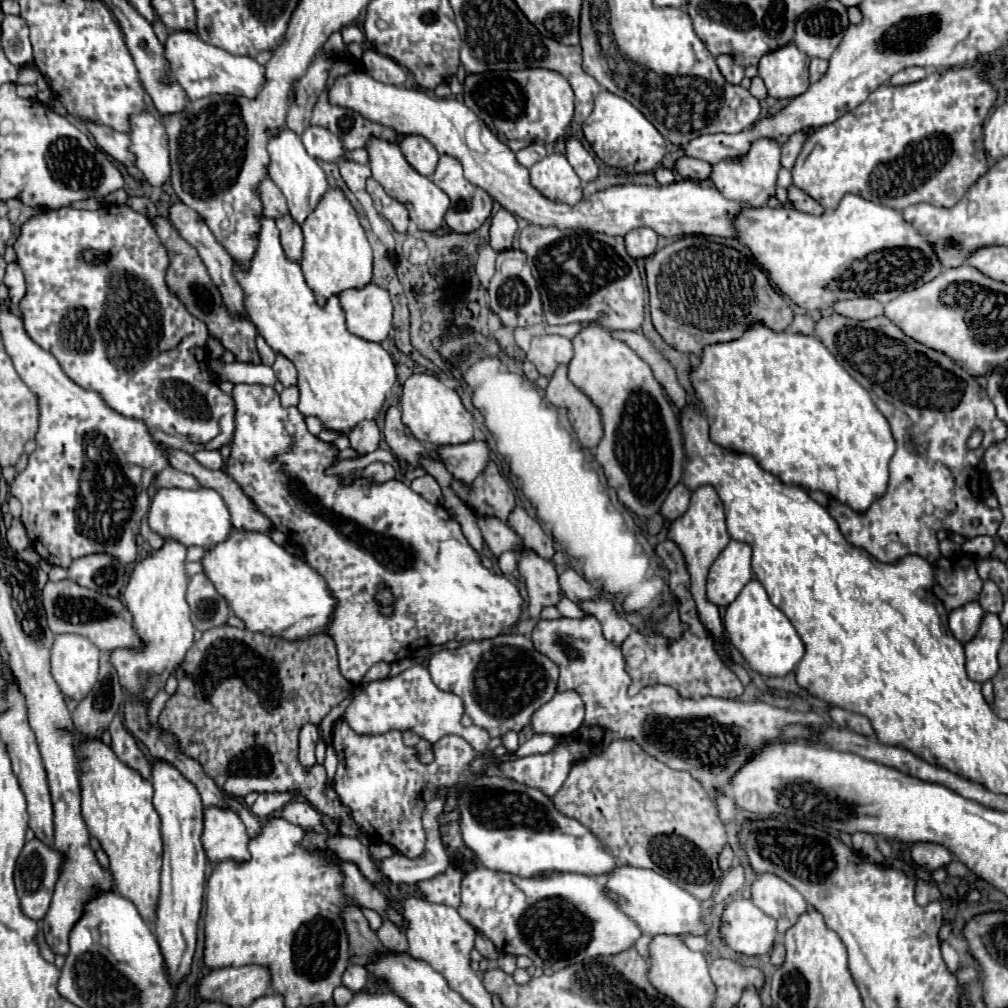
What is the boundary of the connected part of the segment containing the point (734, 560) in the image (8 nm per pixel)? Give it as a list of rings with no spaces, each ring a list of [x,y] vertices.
[[[738,540],[728,542],[722,554],[714,560],[708,574],[706,596],[712,604],[728,606],[736,600],[746,582],[752,580],[750,558],[752,558],[752,548],[746,542]]]

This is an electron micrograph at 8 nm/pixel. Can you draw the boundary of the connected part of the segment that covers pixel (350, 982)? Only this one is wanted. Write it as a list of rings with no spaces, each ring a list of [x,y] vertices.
[[[348,966],[342,978],[342,986],[346,986],[352,992],[362,992],[368,984],[368,972],[364,966]]]

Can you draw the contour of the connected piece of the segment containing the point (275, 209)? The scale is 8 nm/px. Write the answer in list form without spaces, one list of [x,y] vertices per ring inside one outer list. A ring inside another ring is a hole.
[[[264,176],[264,180],[258,184],[256,192],[260,196],[260,202],[262,202],[266,218],[278,220],[278,216],[282,216],[282,212],[288,212],[286,198],[282,196],[280,188],[270,180],[270,176]]]

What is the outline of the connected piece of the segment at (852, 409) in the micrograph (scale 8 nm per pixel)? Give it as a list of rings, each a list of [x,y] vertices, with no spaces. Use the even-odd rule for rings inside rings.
[[[754,324],[752,328],[748,328],[742,338],[726,342],[726,344],[712,344],[704,348],[704,354],[700,358],[700,366],[692,370],[692,386],[696,390],[696,396],[700,398],[700,402],[704,404],[706,410],[706,418],[710,420],[710,440],[722,448],[728,448],[732,452],[738,454],[752,454],[756,458],[756,462],[760,464],[762,470],[774,474],[782,484],[794,484],[794,486],[802,486],[806,490],[820,490],[828,496],[832,496],[834,500],[850,506],[852,510],[864,514],[872,502],[876,502],[878,498],[884,496],[886,486],[888,486],[888,462],[896,450],[888,420],[880,414],[880,410],[874,406],[868,390],[864,386],[860,386],[840,364],[838,360],[826,350],[826,346],[818,340],[816,334],[804,336],[804,334],[792,334],[792,332],[770,332],[770,328],[762,328],[762,324]]]

